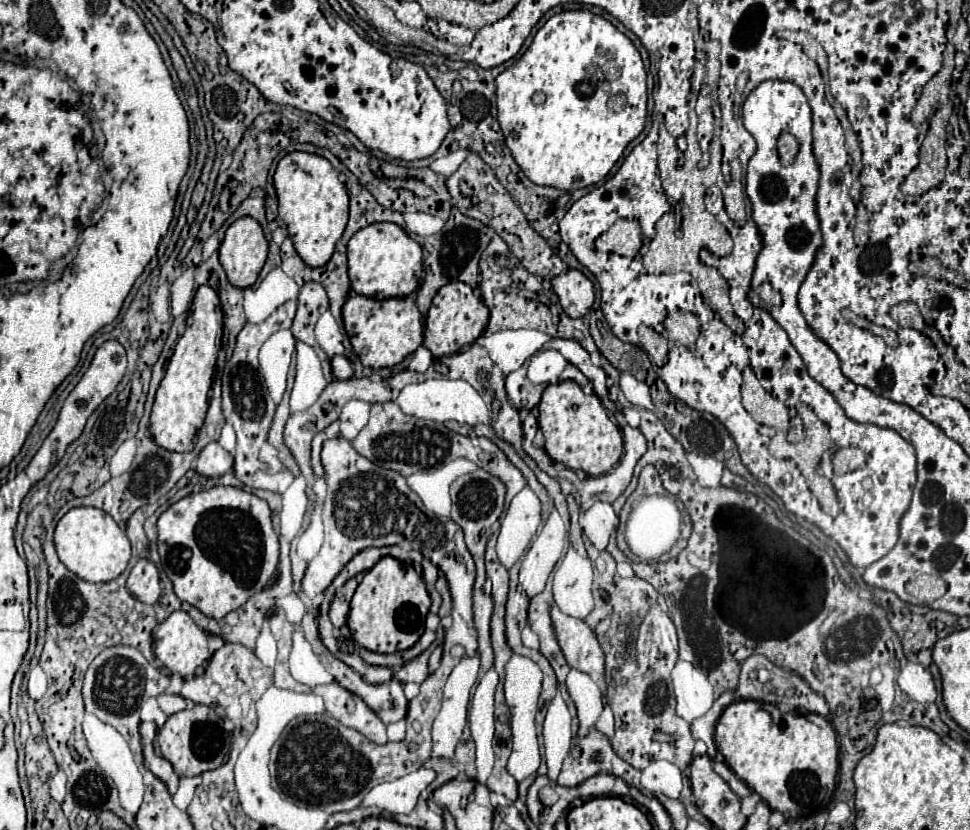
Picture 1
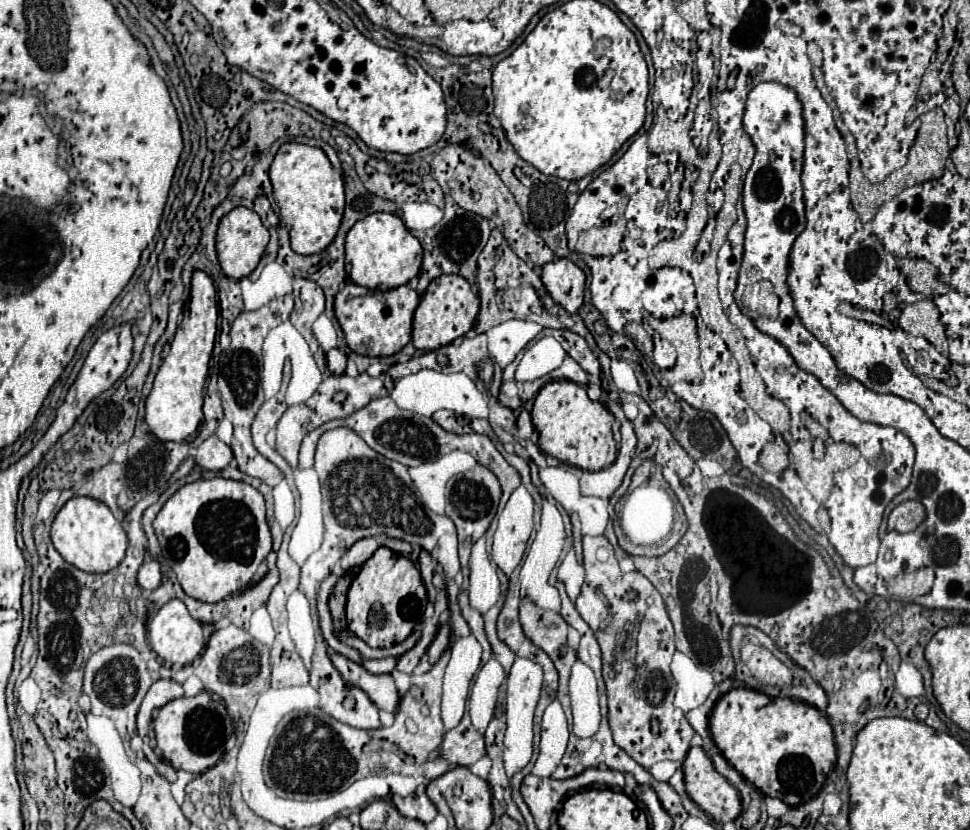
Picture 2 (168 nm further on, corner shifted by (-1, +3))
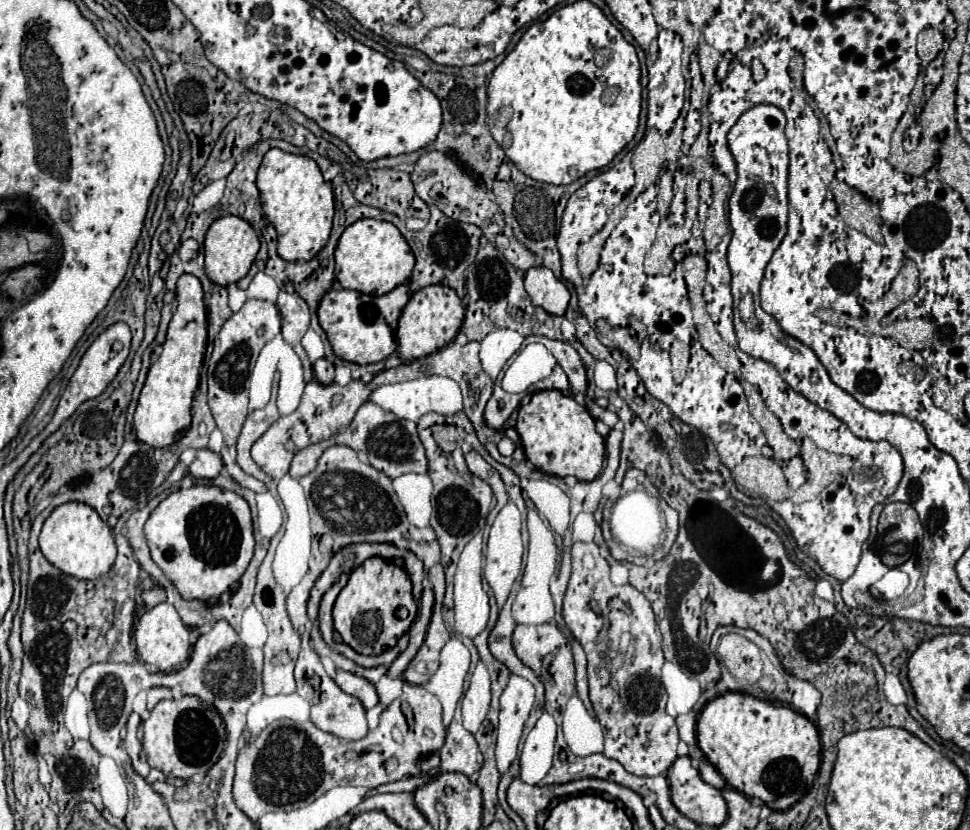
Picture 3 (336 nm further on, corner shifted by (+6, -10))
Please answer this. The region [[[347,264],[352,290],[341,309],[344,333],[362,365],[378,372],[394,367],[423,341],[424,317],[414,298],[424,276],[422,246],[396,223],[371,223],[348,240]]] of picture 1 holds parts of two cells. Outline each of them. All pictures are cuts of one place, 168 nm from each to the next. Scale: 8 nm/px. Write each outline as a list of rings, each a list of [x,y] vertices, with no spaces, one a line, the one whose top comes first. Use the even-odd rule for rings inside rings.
[[[389,221],[371,223],[352,235],[347,244],[347,264],[352,290],[381,300],[414,295],[424,276],[422,246],[407,230]]]
[[[351,290],[341,309],[344,333],[350,337],[352,349],[362,365],[382,371],[403,362],[422,345],[424,317],[416,305],[414,295],[378,299],[358,295]]]

